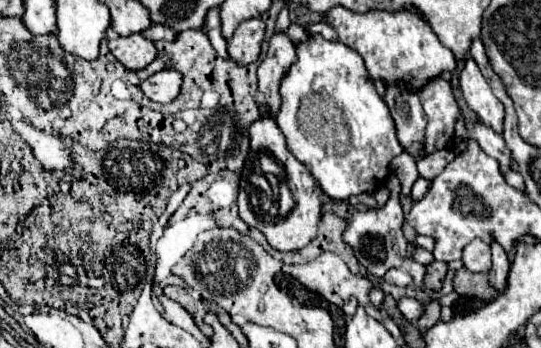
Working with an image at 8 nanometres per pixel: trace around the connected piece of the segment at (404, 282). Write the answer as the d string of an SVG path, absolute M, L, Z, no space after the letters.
M402 267L400 269L390 269L390 273L386 273L384 279L392 285L398 285L398 287L412 287L412 275Z

